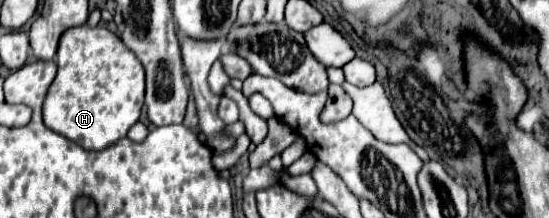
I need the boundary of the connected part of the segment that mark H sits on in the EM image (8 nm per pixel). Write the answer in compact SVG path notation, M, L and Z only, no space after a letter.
M83 25L61 35L55 61L57 77L43 101L45 125L93 151L125 137L129 127L139 121L145 95L145 71L135 53L107 27Z

